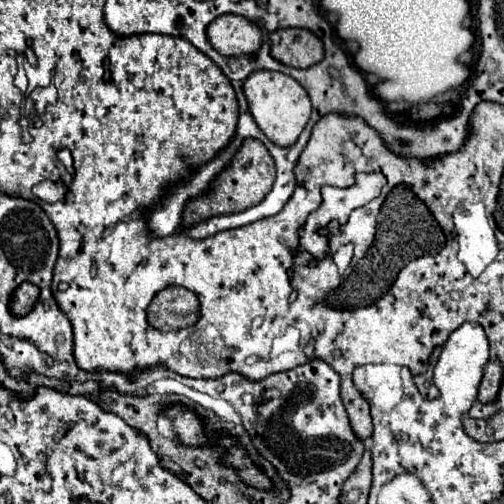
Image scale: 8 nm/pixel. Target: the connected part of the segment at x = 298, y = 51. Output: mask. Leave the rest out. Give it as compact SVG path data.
M278 29L268 39L270 55L290 67L306 69L324 57L322 41L308 29Z

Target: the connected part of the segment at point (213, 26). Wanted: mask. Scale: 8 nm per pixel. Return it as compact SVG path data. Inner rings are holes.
M220 15L208 27L210 45L226 57L254 53L262 43L262 29L240 15Z

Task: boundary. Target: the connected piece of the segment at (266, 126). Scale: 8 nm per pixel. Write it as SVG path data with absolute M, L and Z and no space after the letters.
M256 71L244 83L250 113L260 131L278 147L292 147L310 119L310 97L306 89L292 77L276 71Z

